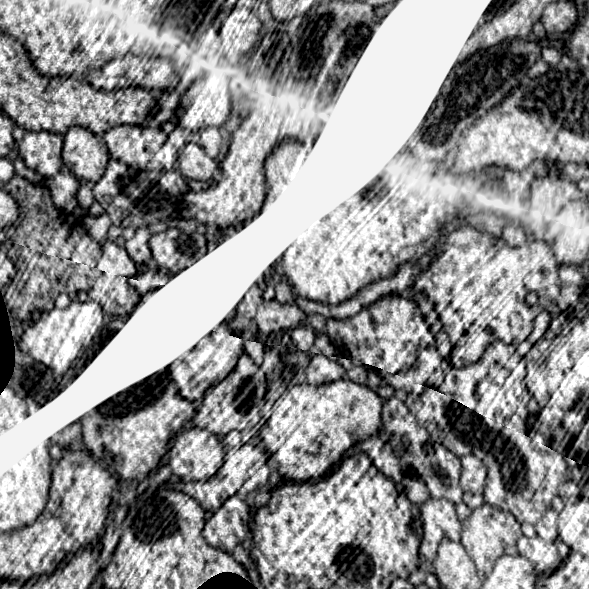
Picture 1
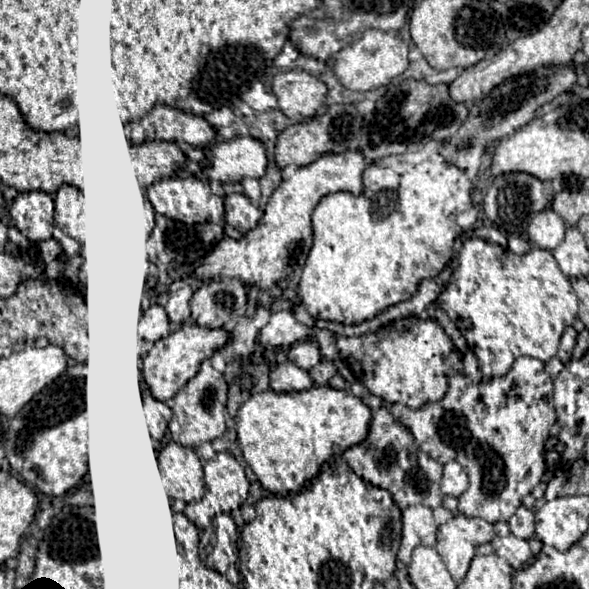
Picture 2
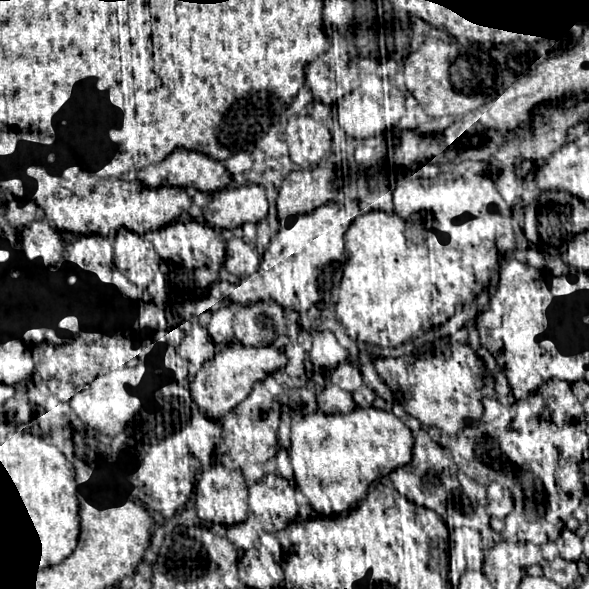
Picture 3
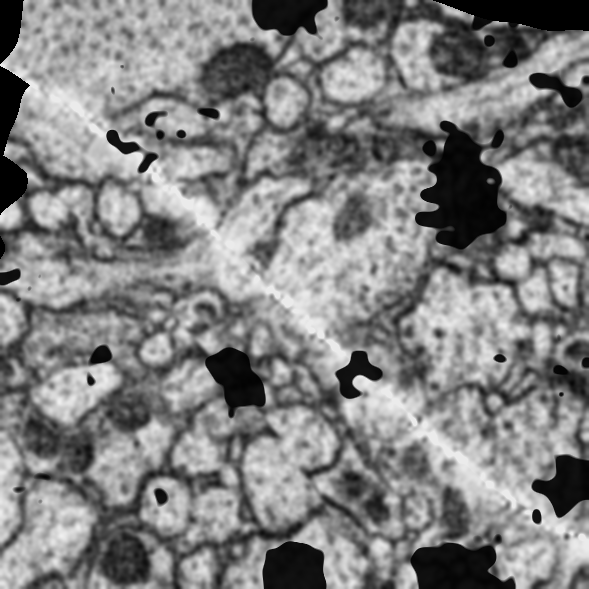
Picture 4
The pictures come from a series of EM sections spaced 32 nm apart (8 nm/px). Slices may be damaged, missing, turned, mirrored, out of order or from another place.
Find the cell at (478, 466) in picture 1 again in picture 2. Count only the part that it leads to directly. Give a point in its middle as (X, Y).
(455, 483)

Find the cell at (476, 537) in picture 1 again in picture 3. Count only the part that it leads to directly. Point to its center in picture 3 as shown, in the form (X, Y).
(504, 564)

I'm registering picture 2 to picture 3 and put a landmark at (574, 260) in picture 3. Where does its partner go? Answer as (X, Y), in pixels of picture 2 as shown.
(535, 238)

